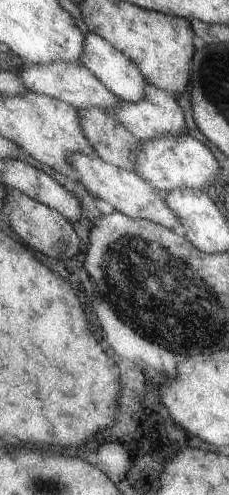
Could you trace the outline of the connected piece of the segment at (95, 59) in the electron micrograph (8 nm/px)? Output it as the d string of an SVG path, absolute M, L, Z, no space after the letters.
M86 33L79 62L122 101L137 101L143 94L145 78L139 68L97 34Z

